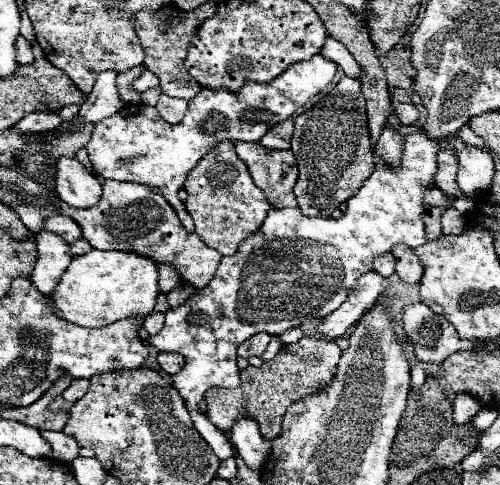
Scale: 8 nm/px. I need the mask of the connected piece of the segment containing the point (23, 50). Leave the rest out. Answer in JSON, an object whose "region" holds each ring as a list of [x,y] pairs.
{"region":[[[22,35],[18,37],[16,47],[18,47],[18,63],[20,63],[20,65],[28,65],[28,63],[32,63],[32,61],[34,61],[32,45],[30,45],[26,39],[22,39]]]}

